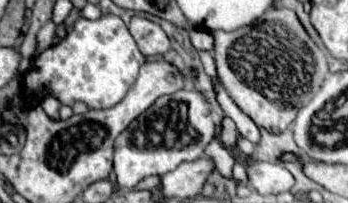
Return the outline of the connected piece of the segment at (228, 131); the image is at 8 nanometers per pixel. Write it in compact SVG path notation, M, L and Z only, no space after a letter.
M222 117L220 119L220 133L218 133L218 141L224 149L232 149L236 147L238 141L238 129L236 123L230 117Z

